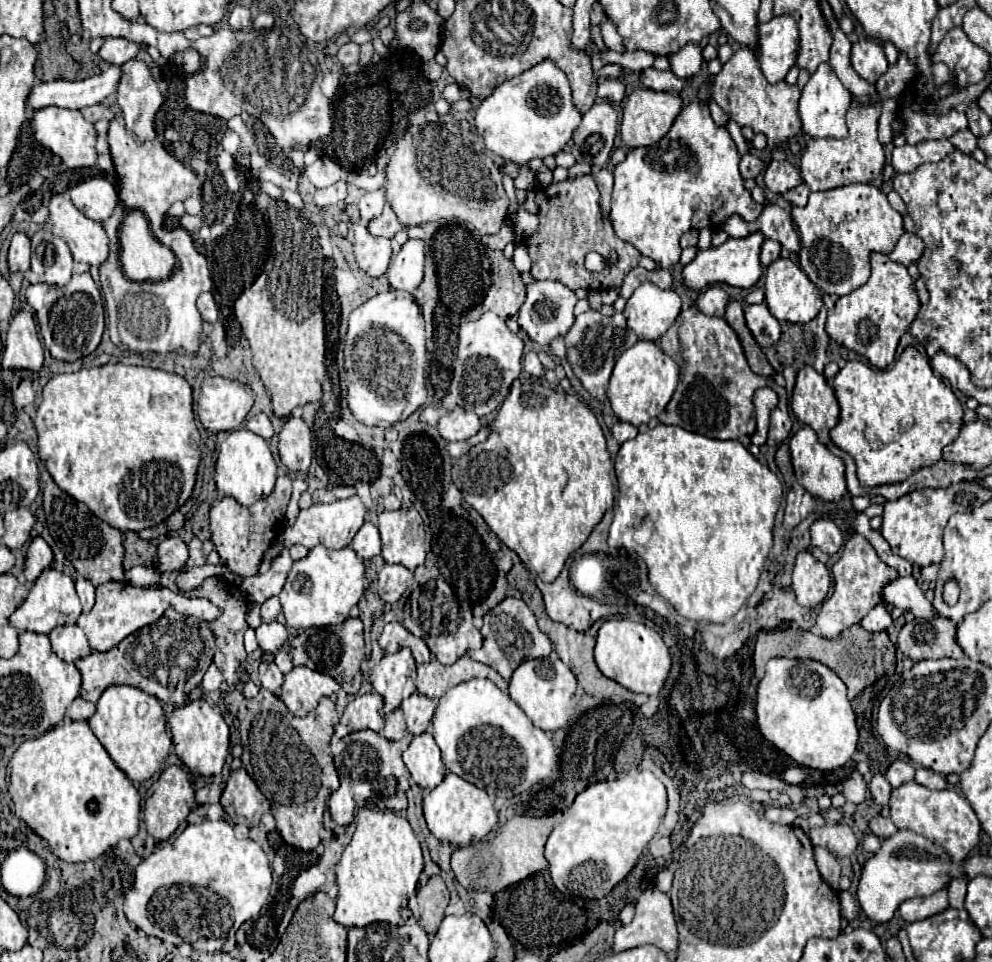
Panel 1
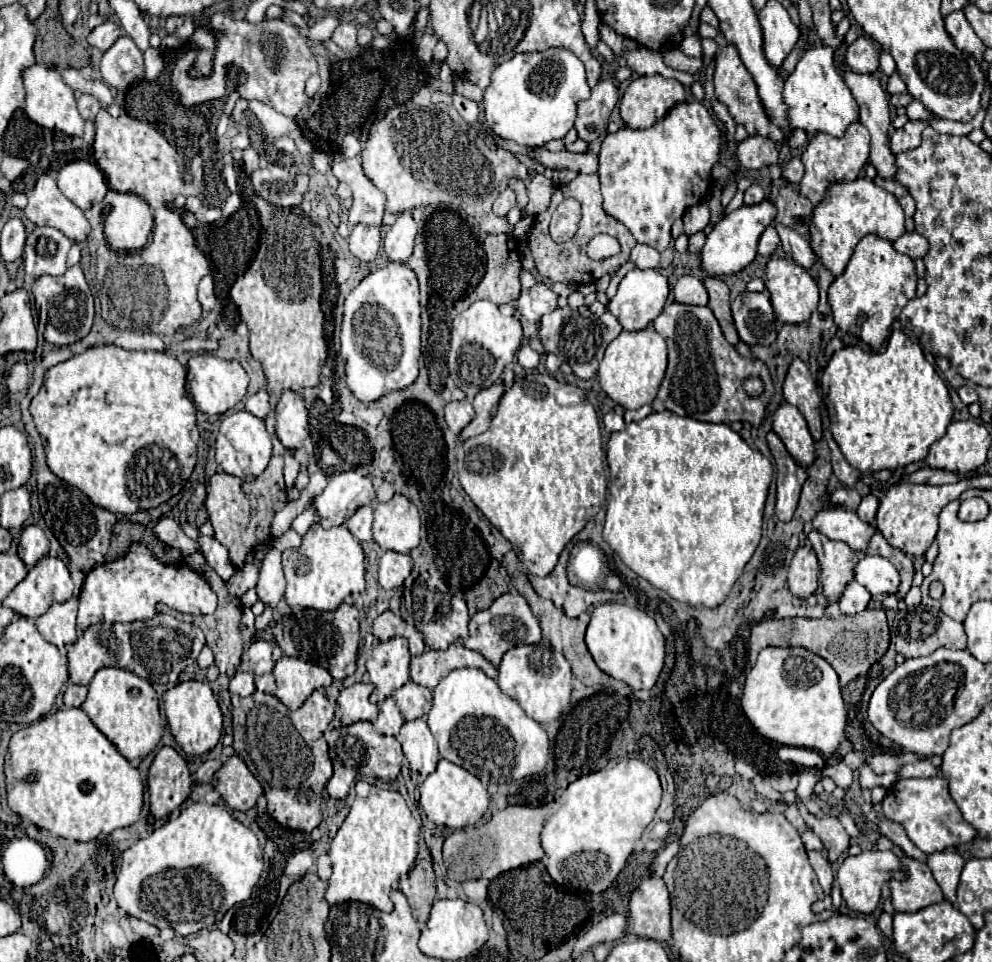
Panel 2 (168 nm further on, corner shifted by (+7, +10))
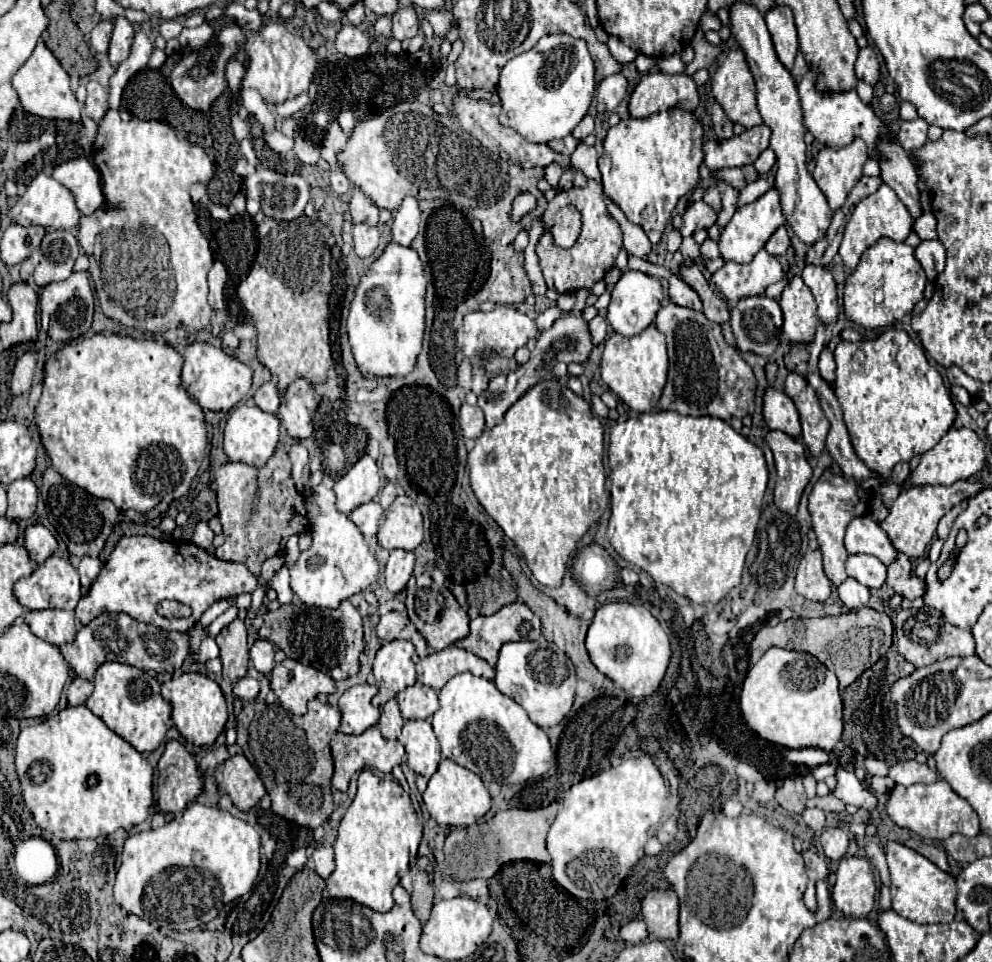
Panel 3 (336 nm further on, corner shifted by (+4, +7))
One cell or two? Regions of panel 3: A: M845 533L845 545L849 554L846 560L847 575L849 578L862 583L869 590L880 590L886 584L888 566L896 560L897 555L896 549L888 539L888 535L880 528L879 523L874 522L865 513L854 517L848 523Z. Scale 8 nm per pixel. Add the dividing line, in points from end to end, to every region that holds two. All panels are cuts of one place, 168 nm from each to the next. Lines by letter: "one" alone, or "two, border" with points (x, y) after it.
A: two, border (849, 555), (872, 554), (887, 566)

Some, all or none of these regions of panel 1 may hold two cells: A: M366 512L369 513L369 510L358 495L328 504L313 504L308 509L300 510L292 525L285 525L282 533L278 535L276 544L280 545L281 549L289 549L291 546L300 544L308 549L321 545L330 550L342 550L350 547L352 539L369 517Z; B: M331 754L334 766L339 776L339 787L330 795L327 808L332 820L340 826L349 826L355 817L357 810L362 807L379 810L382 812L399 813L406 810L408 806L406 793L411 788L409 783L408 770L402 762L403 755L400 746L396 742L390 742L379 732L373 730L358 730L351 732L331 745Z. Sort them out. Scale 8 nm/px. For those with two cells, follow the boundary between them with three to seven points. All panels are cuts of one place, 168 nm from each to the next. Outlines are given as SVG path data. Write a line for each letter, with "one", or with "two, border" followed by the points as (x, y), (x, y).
A: one
B: one

